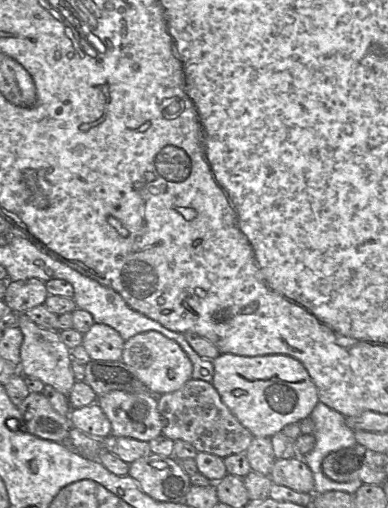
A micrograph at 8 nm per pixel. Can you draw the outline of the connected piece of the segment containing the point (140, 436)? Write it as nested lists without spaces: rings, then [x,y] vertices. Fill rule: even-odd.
[[[114,390],[99,396],[96,402],[111,423],[110,436],[149,442],[162,434],[158,397],[150,392]]]

